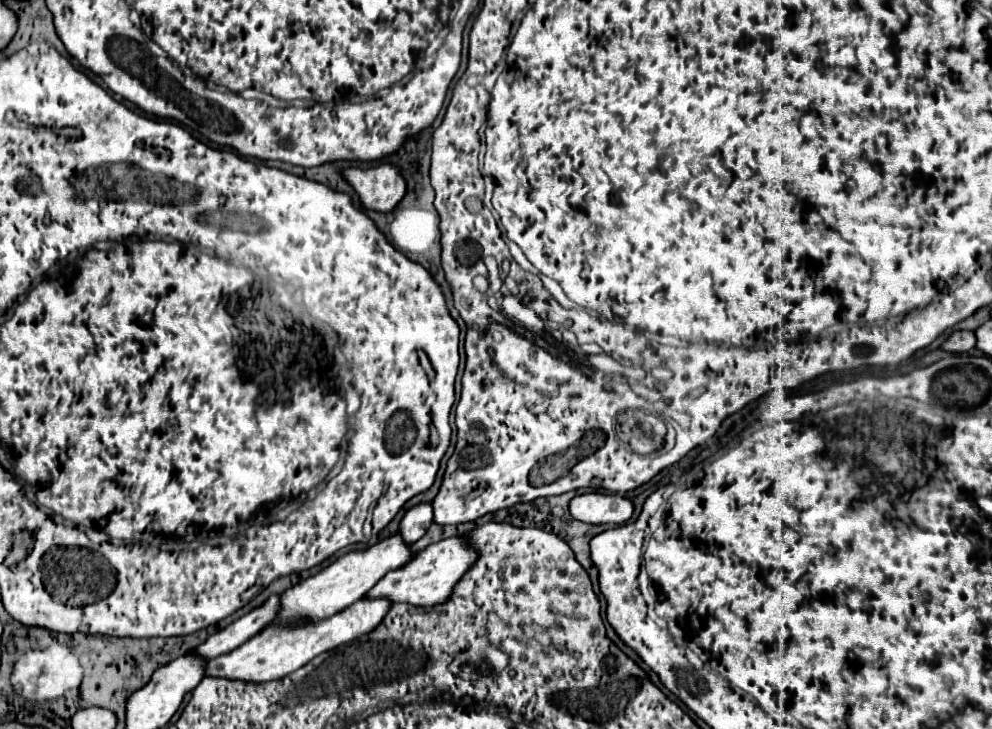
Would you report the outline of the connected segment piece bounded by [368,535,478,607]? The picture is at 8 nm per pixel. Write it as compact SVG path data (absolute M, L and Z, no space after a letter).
M456 535L442 539L438 543L428 545L424 551L420 551L410 563L404 567L390 571L384 579L380 579L368 593L368 597L386 597L394 603L410 603L410 605L440 605L446 603L462 575L474 565L478 559L476 547L470 543L468 537Z

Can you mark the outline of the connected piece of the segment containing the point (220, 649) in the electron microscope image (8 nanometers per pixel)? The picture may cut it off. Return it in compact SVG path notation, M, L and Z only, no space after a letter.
M270 595L266 603L252 609L238 621L230 623L226 629L210 635L208 641L202 643L200 647L196 647L194 651L206 659L214 659L218 655L230 653L232 649L246 643L252 635L260 633L266 625L270 625L276 619L276 615L280 613L280 607L282 607L280 595Z

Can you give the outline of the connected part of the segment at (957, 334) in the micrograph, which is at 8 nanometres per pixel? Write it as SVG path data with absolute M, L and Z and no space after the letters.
M954 331L942 345L942 349L952 351L952 353L964 353L970 351L976 345L976 335L974 331Z

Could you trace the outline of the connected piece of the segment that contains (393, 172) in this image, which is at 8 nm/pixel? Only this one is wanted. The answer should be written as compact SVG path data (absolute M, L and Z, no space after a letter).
M394 163L376 165L370 169L346 167L342 177L356 191L364 209L390 213L406 195L406 179Z

